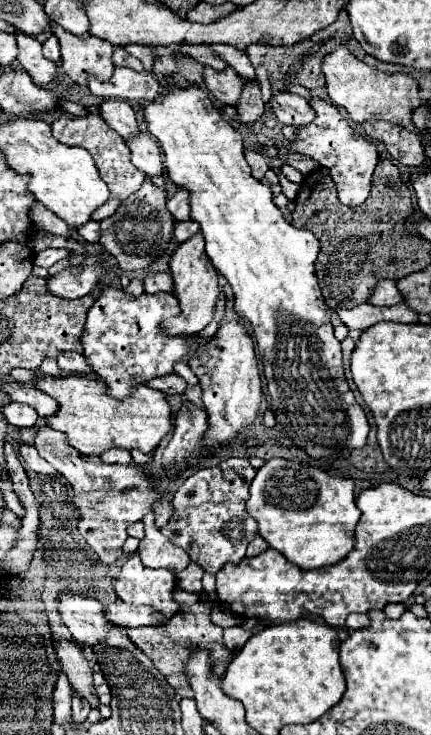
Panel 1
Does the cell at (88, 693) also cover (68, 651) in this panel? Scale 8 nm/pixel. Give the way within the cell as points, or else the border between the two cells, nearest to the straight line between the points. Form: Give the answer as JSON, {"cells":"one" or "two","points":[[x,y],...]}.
{"cells":"one","points":[[74,672]]}

